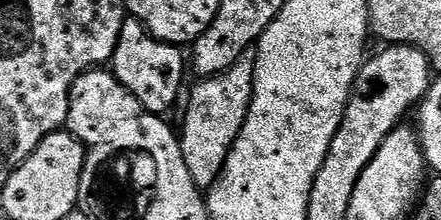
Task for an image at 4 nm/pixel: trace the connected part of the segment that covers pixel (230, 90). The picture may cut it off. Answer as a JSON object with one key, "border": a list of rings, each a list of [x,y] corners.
{"border":[[[254,48],[244,50],[244,54],[240,54],[232,66],[228,66],[228,70],[199,79],[199,84],[189,89],[190,101],[181,115],[180,139],[188,174],[192,174],[192,182],[196,182],[200,189],[208,190],[217,182],[219,174],[224,170],[224,162],[248,118],[254,93],[257,57]]]}

